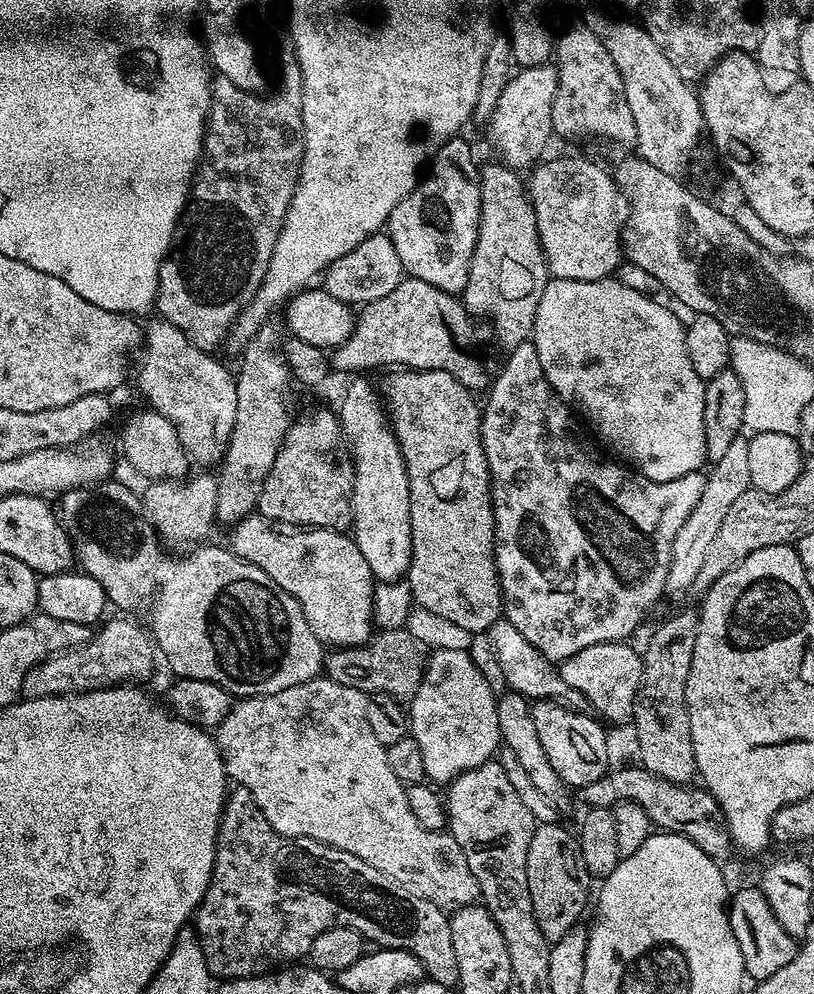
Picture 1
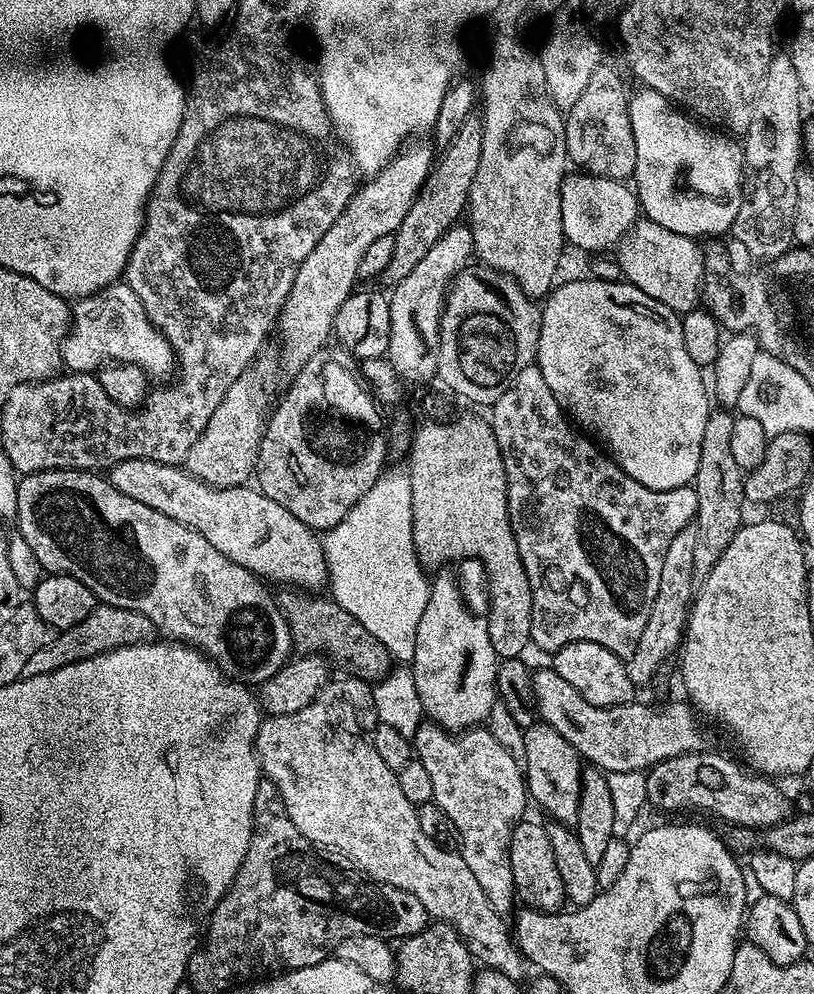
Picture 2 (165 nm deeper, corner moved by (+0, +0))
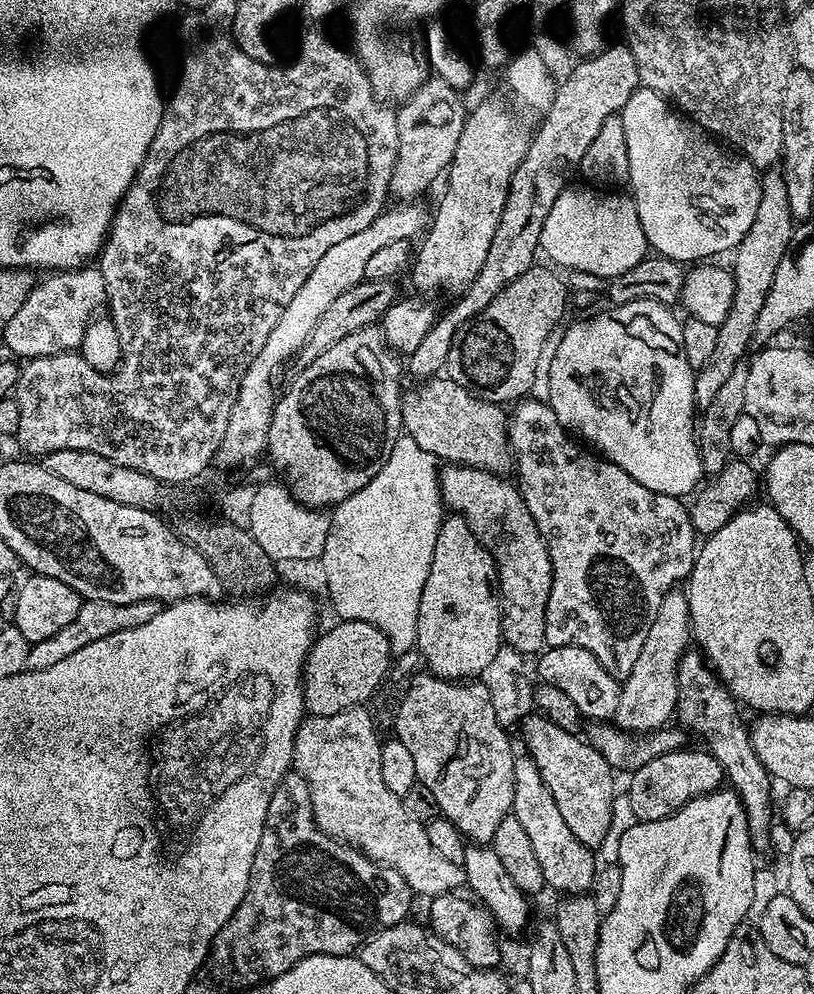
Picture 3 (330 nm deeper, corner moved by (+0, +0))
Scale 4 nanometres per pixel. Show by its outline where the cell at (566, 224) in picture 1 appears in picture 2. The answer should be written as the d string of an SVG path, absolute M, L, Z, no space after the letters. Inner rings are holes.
M640 218L620 241L618 261L627 283L642 290L642 294L650 294L650 298L662 302L673 312L683 314L693 311L697 307L696 299L699 301L702 296L704 256L696 244L691 236L674 234L658 226L658 222Z

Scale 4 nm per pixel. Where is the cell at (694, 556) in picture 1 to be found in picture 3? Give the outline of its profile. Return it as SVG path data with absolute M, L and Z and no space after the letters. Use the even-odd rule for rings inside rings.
M683 591L667 592L662 598L662 606L658 606L658 614L654 614L654 622L650 622L650 634L646 634L646 642L642 642L642 650L638 653L638 662L634 662L634 670L620 685L618 710L615 723L625 732L633 734L651 734L657 728L663 728L673 719L678 696L678 662L690 644L690 621L688 618L688 597Z

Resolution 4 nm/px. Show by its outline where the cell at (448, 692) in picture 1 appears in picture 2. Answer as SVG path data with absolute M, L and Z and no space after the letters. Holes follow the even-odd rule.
M440 576L431 581L428 589L428 605L422 610L422 622L418 622L416 645L410 669L417 688L417 698L423 715L431 723L455 734L483 725L488 719L491 708L498 697L496 695L496 669L498 657L492 639L488 633L487 623L472 616L470 609L460 597L460 588L448 576Z

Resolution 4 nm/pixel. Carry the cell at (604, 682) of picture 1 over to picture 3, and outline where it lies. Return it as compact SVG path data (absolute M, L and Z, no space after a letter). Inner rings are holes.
M573 644L558 646L557 648L545 647L539 653L536 664L536 672L539 679L546 684L558 686L575 703L581 717L592 719L592 722L608 722L613 719L618 710L618 698L620 697L621 681L615 680L590 654L590 650L582 650Z

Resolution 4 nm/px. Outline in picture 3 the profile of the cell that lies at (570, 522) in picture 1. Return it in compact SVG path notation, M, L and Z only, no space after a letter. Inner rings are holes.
M521 398L511 408L507 430L511 463L516 472L514 480L526 502L526 510L530 510L530 518L534 518L546 542L552 567L550 598L546 602L545 645L557 648L573 644L590 650L590 654L602 662L606 674L623 682L630 670L634 670L634 662L638 662L642 642L646 642L646 634L650 634L650 622L654 622L662 598L679 585L676 584L679 580L680 583L687 581L692 573L698 533L692 527L689 509L683 499L646 490L646 486L630 478L626 470L577 443L558 422L559 415L554 414L551 403Z

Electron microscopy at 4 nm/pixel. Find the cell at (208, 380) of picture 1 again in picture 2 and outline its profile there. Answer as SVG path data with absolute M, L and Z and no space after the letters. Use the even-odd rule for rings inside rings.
M117 282L103 288L95 295L77 299L70 308L70 327L62 345L62 364L72 374L92 374L109 362L133 364L144 372L145 377L167 381L171 372L177 371L176 354L169 346L167 338L152 324L141 296L126 282Z

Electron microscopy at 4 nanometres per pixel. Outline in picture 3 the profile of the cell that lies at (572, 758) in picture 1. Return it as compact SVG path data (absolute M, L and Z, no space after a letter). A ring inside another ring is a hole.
M527 754L516 756L514 762L514 802L511 815L522 822L530 843L534 845L534 854L538 857L538 866L542 866L545 885L559 894L584 894L591 889L596 879L595 858L593 849L586 847L574 834L570 834L570 826L562 822L562 814L558 806L554 806L554 798L542 782L542 774L538 774L536 764Z

